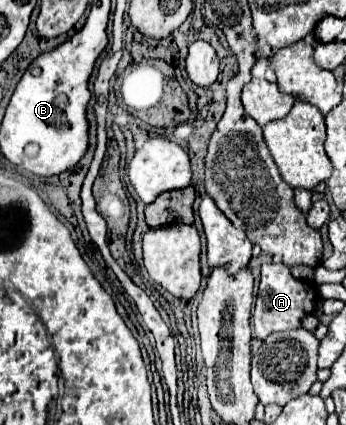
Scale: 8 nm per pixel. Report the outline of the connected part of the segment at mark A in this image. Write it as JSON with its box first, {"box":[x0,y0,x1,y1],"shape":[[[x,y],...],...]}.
{"box":[251,264,317,340],"shape":[[[261,264],[261,284],[257,292],[257,302],[251,314],[251,326],[259,340],[267,338],[273,332],[301,328],[301,320],[313,312],[317,302],[315,286],[309,282],[295,280],[285,264]]]}

